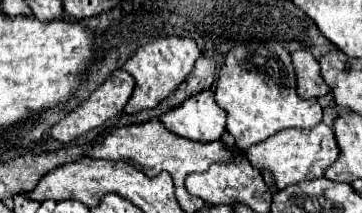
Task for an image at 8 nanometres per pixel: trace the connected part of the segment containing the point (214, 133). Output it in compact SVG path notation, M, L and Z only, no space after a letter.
M201 91L189 97L181 107L167 111L159 121L185 139L193 141L217 141L225 133L225 111L217 107L213 91Z

